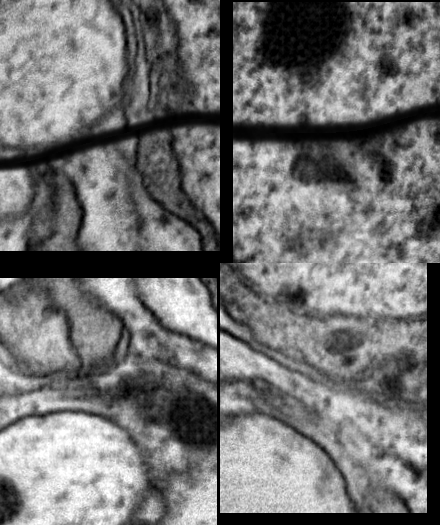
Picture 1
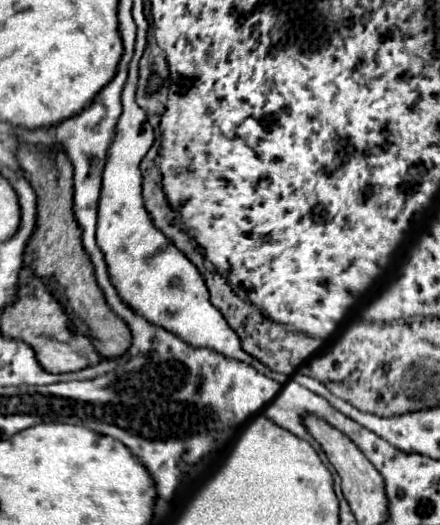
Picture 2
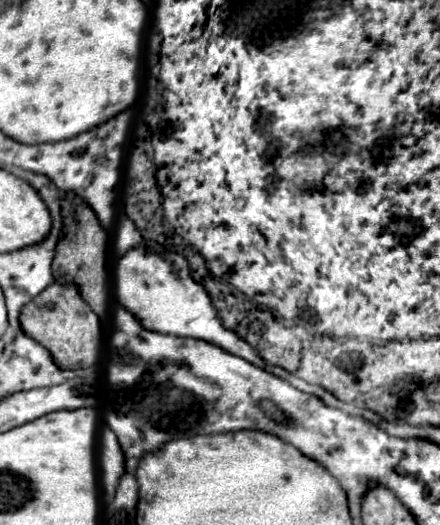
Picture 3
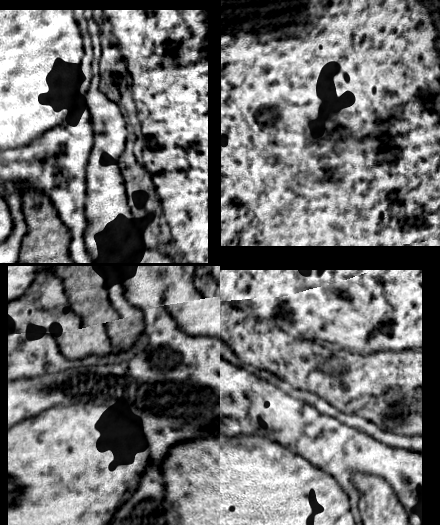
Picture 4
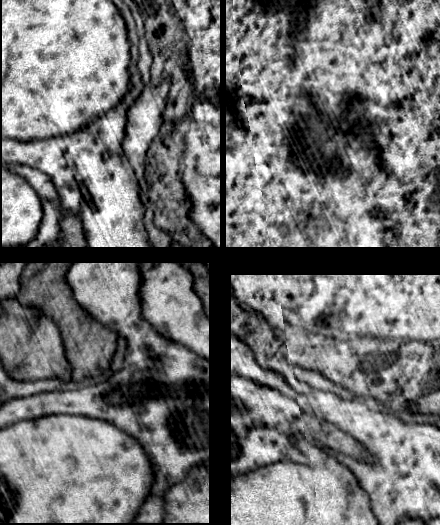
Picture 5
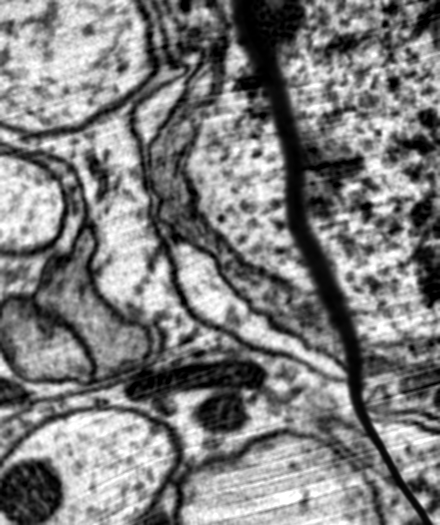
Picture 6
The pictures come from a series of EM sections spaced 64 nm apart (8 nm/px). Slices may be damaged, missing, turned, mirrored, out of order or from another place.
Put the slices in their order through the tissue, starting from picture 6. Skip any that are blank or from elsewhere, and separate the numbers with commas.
6, 5, 1, 3, 4, 2

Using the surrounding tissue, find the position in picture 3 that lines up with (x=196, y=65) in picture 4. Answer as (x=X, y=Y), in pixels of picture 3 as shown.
(x=218, y=45)

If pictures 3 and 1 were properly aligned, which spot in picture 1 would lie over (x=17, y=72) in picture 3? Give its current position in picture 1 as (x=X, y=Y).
(x=2, y=78)

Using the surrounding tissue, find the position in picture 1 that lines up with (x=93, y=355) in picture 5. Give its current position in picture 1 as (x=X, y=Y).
(x=97, y=347)

